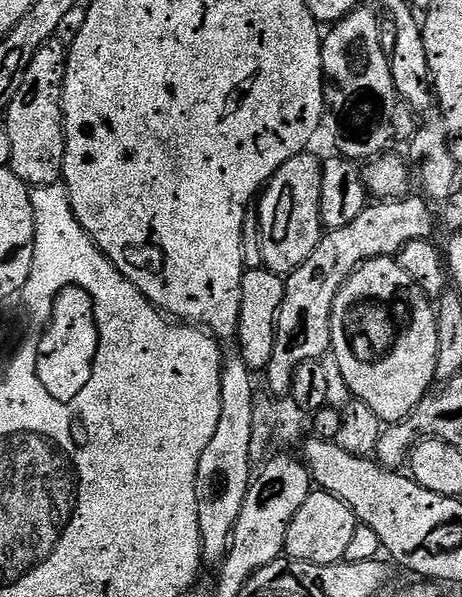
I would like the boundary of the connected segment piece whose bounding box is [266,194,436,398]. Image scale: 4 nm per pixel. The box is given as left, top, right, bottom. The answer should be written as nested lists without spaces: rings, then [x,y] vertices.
[[[405,194],[394,200],[369,203],[362,210],[362,214],[358,214],[358,218],[354,218],[354,222],[350,222],[350,226],[325,231],[320,237],[314,254],[310,254],[310,258],[306,258],[306,262],[302,262],[302,266],[298,266],[298,270],[294,270],[286,277],[284,280],[284,297],[282,298],[281,308],[277,312],[273,354],[270,355],[266,369],[266,376],[268,376],[267,391],[271,395],[277,398],[287,397],[292,391],[294,370],[298,370],[298,366],[302,366],[302,362],[321,361],[329,355],[332,346],[334,298],[340,287],[352,277],[360,265],[379,256],[395,257],[410,241],[426,240],[433,235],[431,232],[436,228],[436,216],[432,213],[433,205],[423,195],[412,195]]]

